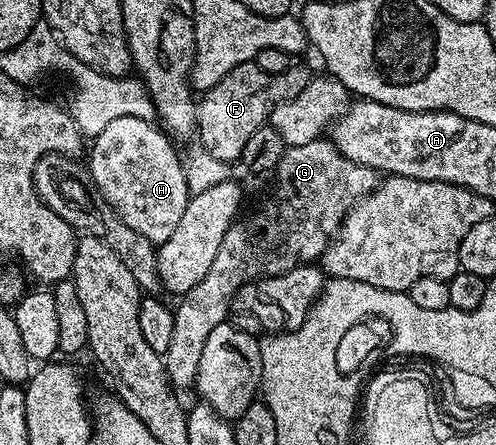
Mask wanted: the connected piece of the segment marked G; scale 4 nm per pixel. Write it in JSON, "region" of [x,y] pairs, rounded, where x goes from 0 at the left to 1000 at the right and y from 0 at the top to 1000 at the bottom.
{"region":[[[643,308],[621,317],[621,326],[579,330],[573,353],[565,353],[548,387],[550,402],[552,413],[546,416],[536,449],[506,483],[490,481],[474,492],[460,524],[452,524],[452,542],[444,542],[444,562],[435,566],[411,631],[403,631],[403,640],[393,640],[383,656],[365,665],[357,674],[359,690],[349,692],[347,769],[339,775],[331,813],[343,867],[353,874],[375,867],[381,872],[389,863],[403,793],[411,789],[411,766],[419,766],[419,748],[427,748],[435,730],[458,724],[462,708],[456,706],[466,706],[472,665],[498,640],[510,638],[504,636],[510,627],[520,631],[540,618],[571,618],[593,600],[647,584],[653,560],[690,512],[694,488],[744,429],[762,418],[766,393],[746,375],[706,362],[694,344],[685,344],[685,335],[677,335],[663,310]]]}

